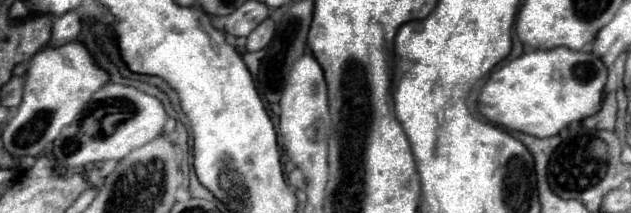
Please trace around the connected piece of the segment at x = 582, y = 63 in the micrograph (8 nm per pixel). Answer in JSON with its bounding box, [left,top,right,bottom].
[478,47,608,137]

